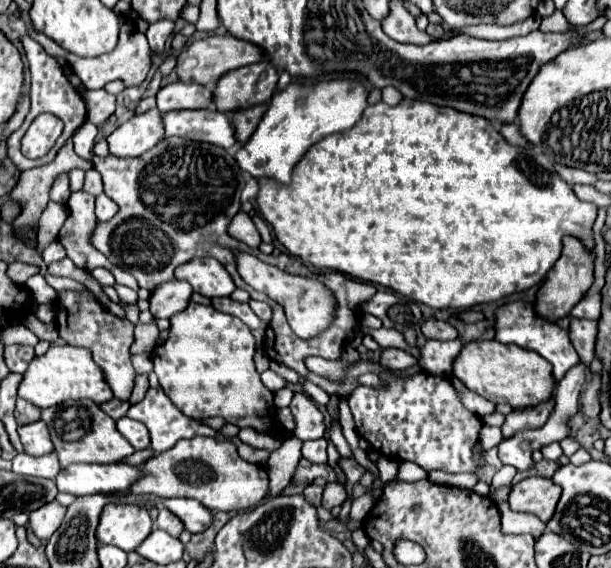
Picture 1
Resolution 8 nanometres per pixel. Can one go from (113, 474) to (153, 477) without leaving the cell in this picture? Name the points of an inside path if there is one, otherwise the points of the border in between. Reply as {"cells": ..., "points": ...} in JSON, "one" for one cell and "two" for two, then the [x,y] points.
{"cells":"two","points":[[130,490],[130,487],[138,479],[141,479],[143,477],[143,471],[141,470],[141,466]]}

